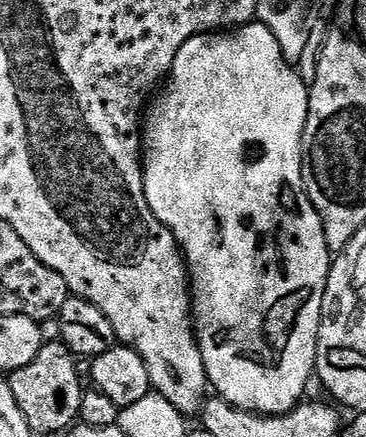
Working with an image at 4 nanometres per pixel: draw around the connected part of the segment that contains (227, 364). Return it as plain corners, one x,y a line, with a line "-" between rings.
255,20
229,32
211,32
188,40
188,44
176,52
170,73
160,93
149,103
142,124
142,175
148,208
152,208
156,220
172,231
182,247
182,257
186,259
186,272
190,280
192,325
204,356
210,386
217,397
253,414
287,414
293,410
307,397
306,385
310,378
312,382
318,365
318,333
322,323
324,292
332,265
332,251
324,240
320,216
302,179
302,137
309,103
308,84
299,76
297,69
286,62
272,32
262,22

